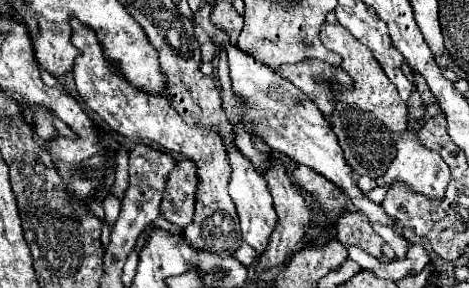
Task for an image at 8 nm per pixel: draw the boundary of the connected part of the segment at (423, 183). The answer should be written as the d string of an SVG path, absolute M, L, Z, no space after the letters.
M410 127L406 135L402 135L402 139L398 139L396 147L398 147L398 153L394 157L394 161L390 163L390 167L386 169L386 173L382 177L378 177L378 185L384 185L384 183L394 183L394 181L400 181L400 183L406 183L412 191L418 191L430 199L440 199L442 193L446 191L446 185L450 181L450 171L448 171L448 165L442 161L442 157L426 147L422 147L418 143L418 137L416 137L416 129L418 127Z

